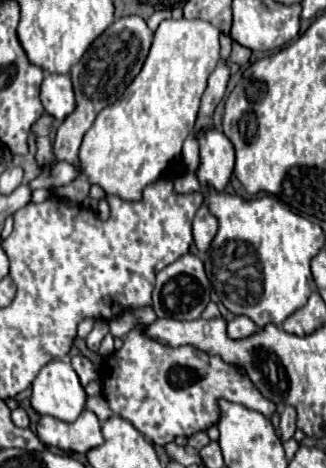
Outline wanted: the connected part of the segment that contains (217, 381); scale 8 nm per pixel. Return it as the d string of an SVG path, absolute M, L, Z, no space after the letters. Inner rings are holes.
M140 325L124 337L120 361L116 361L114 367L116 379L110 387L106 385L104 399L116 415L128 419L146 439L160 447L172 443L178 435L194 435L216 425L216 401L220 397L232 403L242 403L266 417L276 411L276 405L260 397L260 393L256 393L256 389L252 389L252 385L248 385L232 365L224 365L220 357L208 357L190 345L162 345L144 335Z

